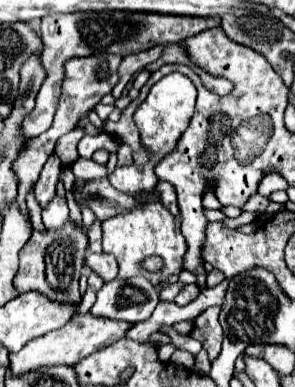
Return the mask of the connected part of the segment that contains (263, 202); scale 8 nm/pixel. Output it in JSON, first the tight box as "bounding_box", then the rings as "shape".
{"bounding_box":[243,195,269,213],"shape":[[[253,195],[251,201],[245,203],[243,211],[261,211],[261,213],[267,213],[267,207],[269,207],[269,199],[267,197],[261,197],[261,195]]]}

